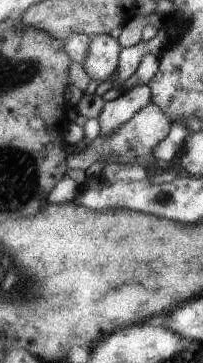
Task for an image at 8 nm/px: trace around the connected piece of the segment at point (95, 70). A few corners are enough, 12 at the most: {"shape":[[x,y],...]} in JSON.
{"shape":[[109,33],[91,40],[84,71],[113,79],[121,45]]}

